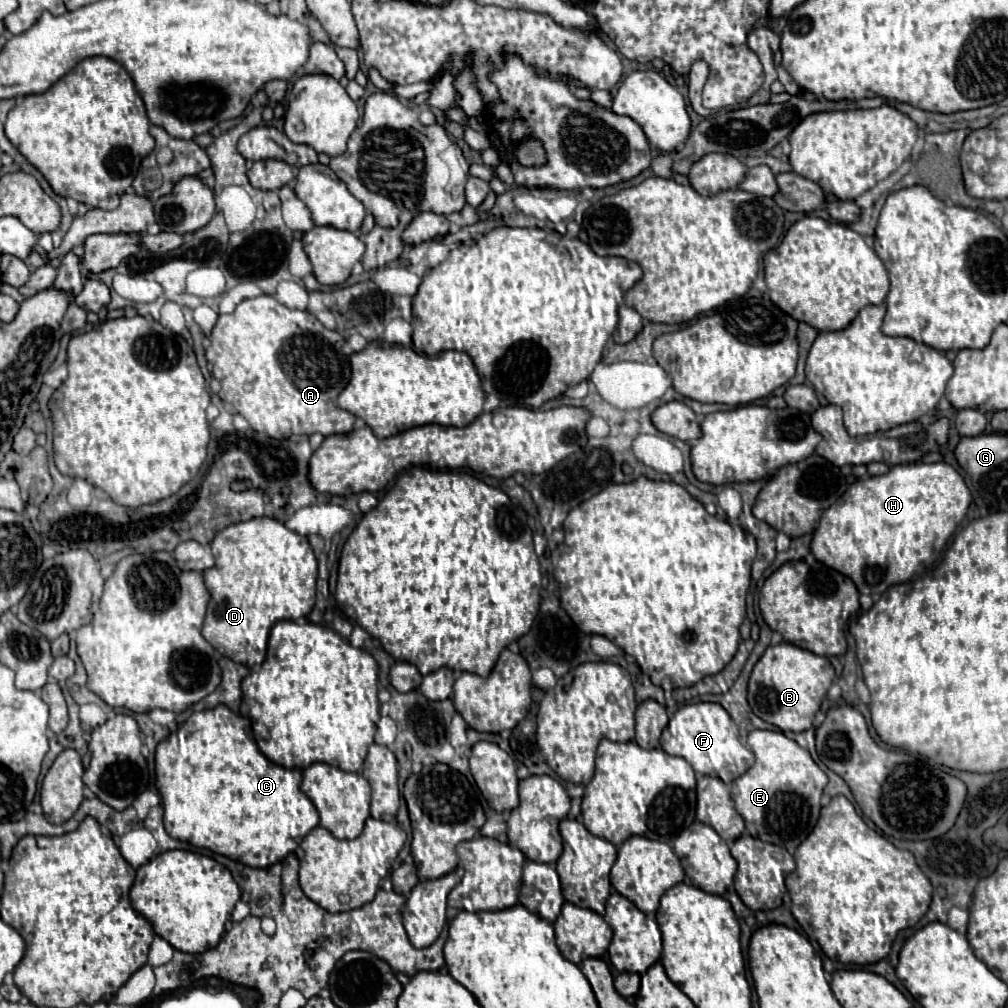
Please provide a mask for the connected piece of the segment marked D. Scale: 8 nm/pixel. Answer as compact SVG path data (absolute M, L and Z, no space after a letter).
M266 516L224 528L214 536L210 548L216 564L204 572L210 604L202 636L222 656L238 664L262 664L268 634L276 620L298 620L314 606L318 574L314 552L306 536L298 536L282 522Z

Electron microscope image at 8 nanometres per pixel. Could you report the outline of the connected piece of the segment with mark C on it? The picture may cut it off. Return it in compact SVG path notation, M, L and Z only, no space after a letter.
M228 706L194 712L178 730L156 746L156 788L164 808L164 828L172 838L212 850L252 868L270 868L294 852L302 838L318 826L314 804L298 788L302 772L270 762L256 746L250 722Z

